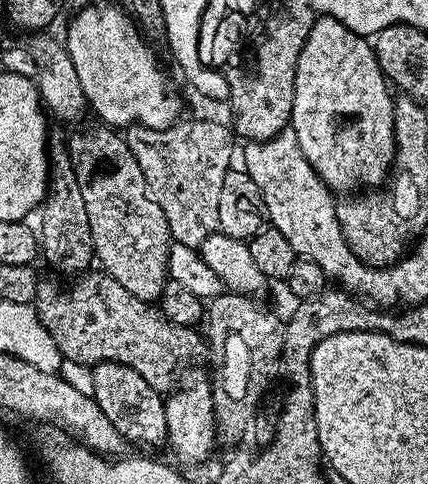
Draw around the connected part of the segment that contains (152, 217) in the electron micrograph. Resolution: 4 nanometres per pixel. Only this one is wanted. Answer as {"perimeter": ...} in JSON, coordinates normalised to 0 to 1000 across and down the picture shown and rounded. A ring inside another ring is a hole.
{"perimeter":[[[243,256],[229,262],[159,287],[175,364],[185,364],[203,421],[203,455],[213,455],[217,523],[231,550],[236,541],[234,556],[278,579],[306,612],[357,628],[395,574],[400,486],[390,446],[343,388],[334,347],[325,347],[301,295],[271,267]]]}

